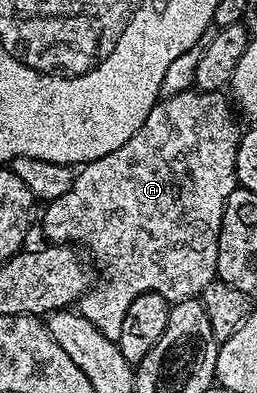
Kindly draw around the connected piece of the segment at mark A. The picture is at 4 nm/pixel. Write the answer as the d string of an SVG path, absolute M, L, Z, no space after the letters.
M192 88L177 96L163 98L156 102L155 107L149 112L149 116L145 116L145 124L141 128L137 128L135 135L129 140L125 140L125 144L121 144L121 148L117 148L117 152L109 152L109 156L101 156L97 160L86 163L76 173L73 188L69 188L69 192L65 192L65 196L48 202L42 207L43 234L47 237L44 239L51 244L70 244L76 248L82 248L88 255L91 253L95 257L96 263L94 262L94 265L96 267L99 265L103 269L103 282L96 281L91 289L78 300L77 310L109 340L118 343L121 336L121 324L125 320L125 312L129 312L129 304L133 304L133 300L137 300L137 296L159 294L174 304L183 302L187 298L202 295L205 287L210 282L216 281L217 248L219 247L219 229L223 223L223 209L228 196L237 188L235 169L237 168L237 148L241 137L241 126L235 123L234 113L236 114L236 111L233 109L228 95L217 90Z

